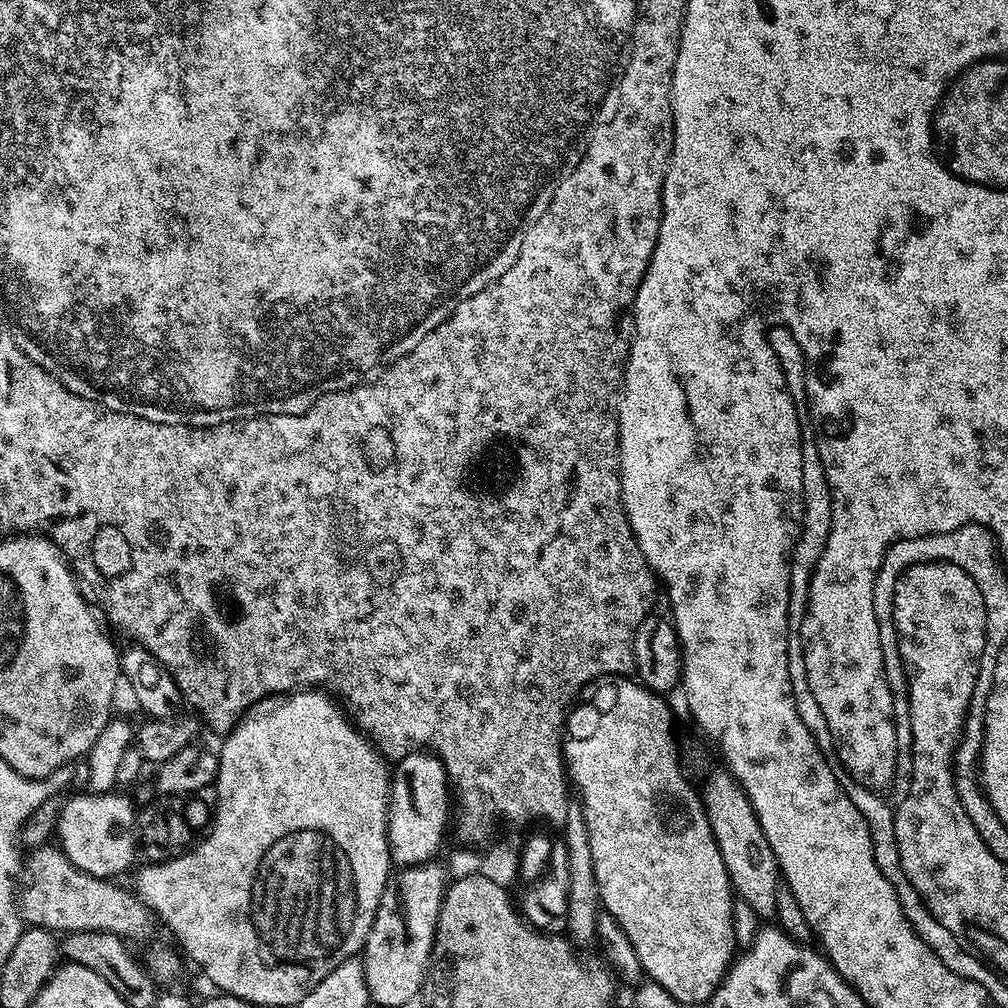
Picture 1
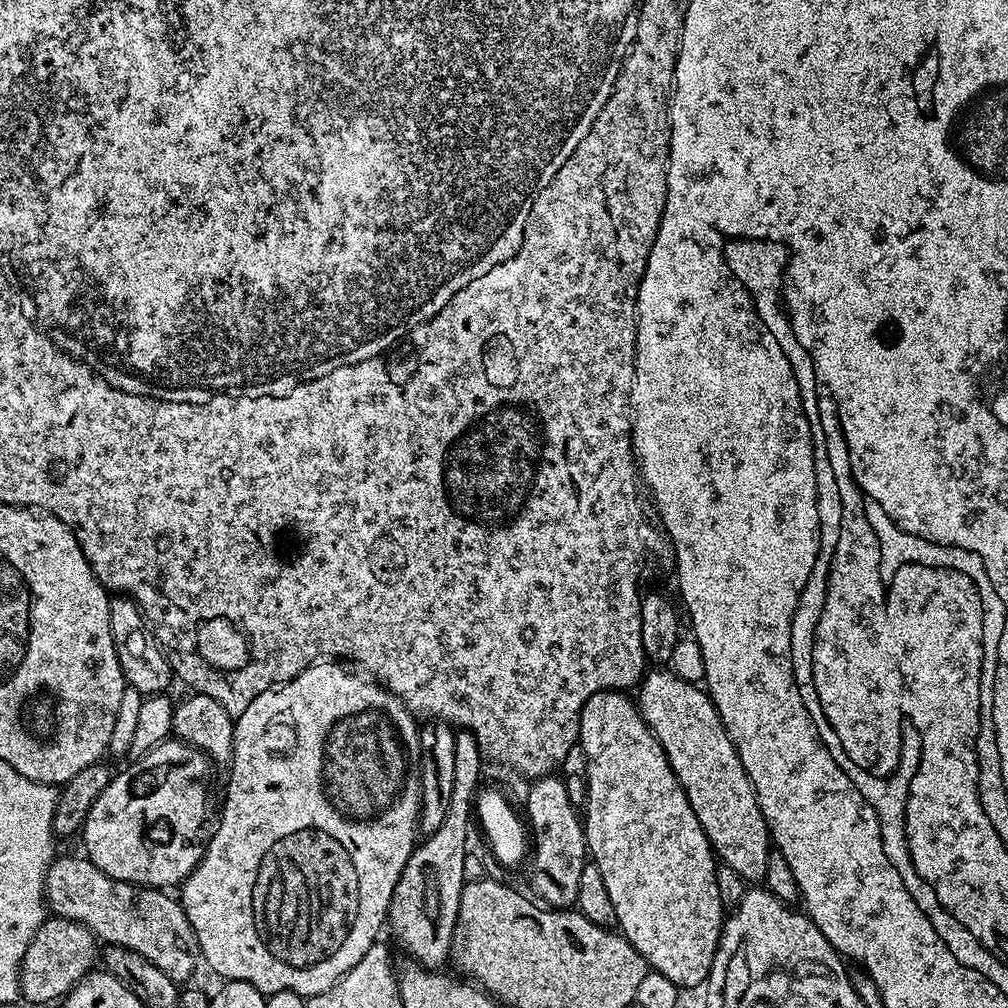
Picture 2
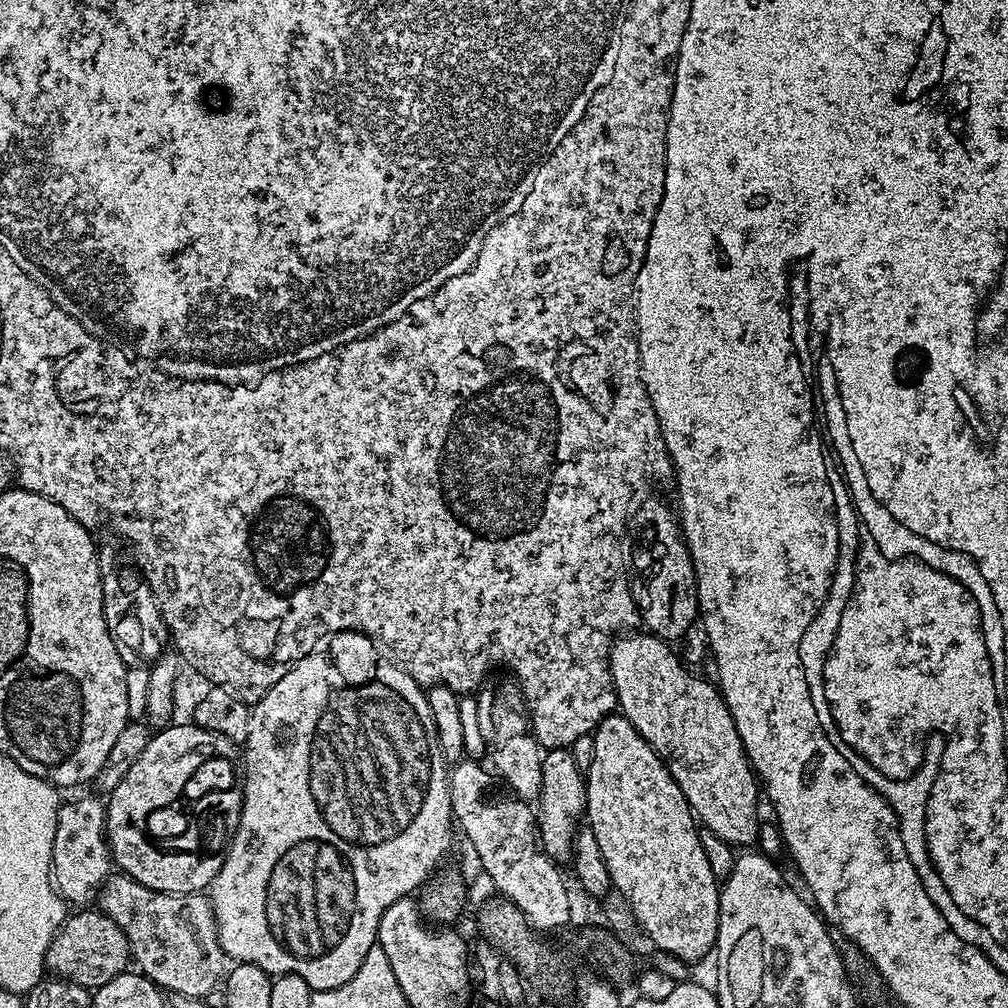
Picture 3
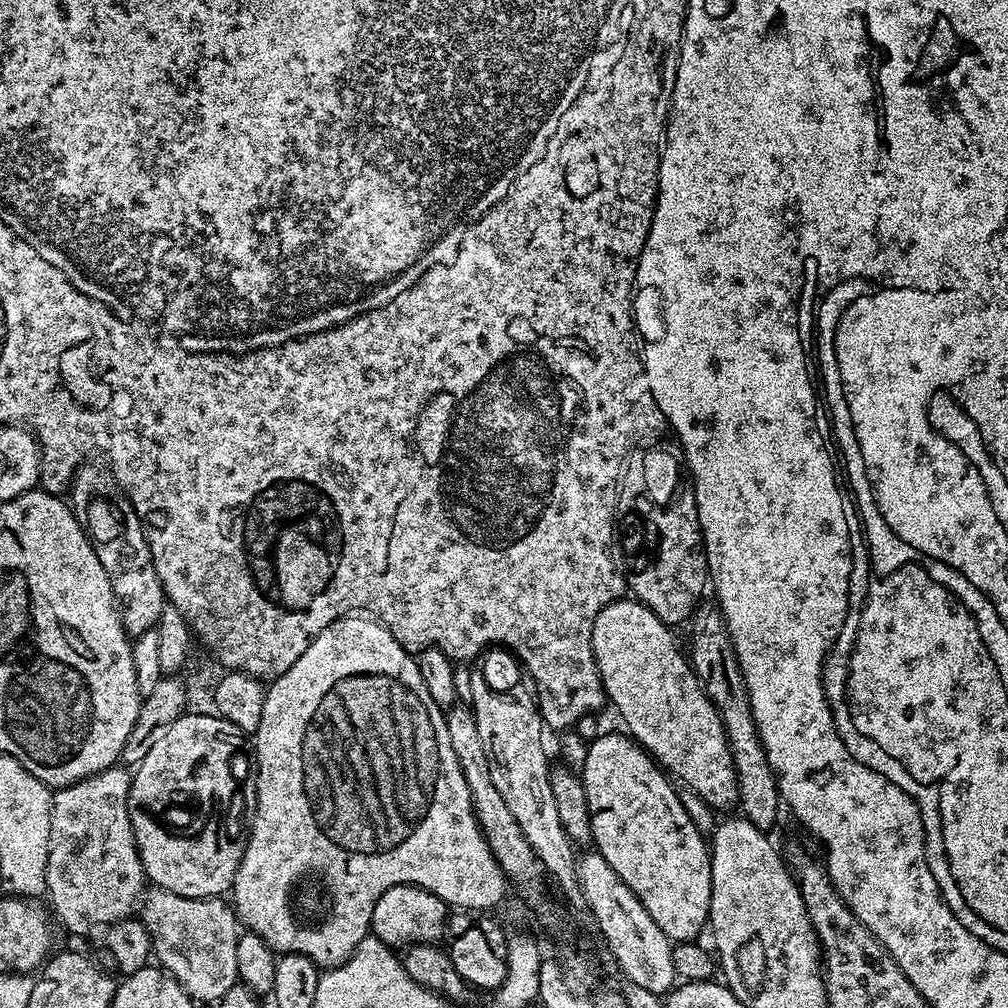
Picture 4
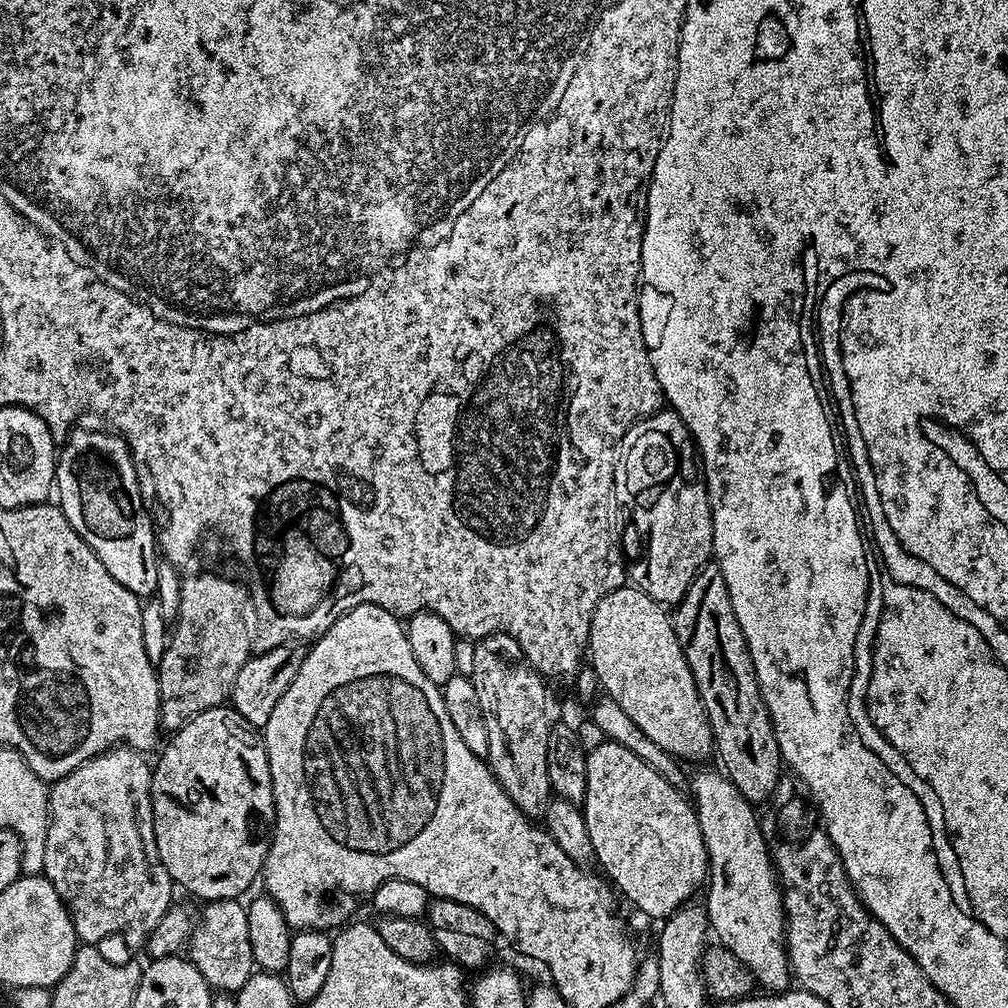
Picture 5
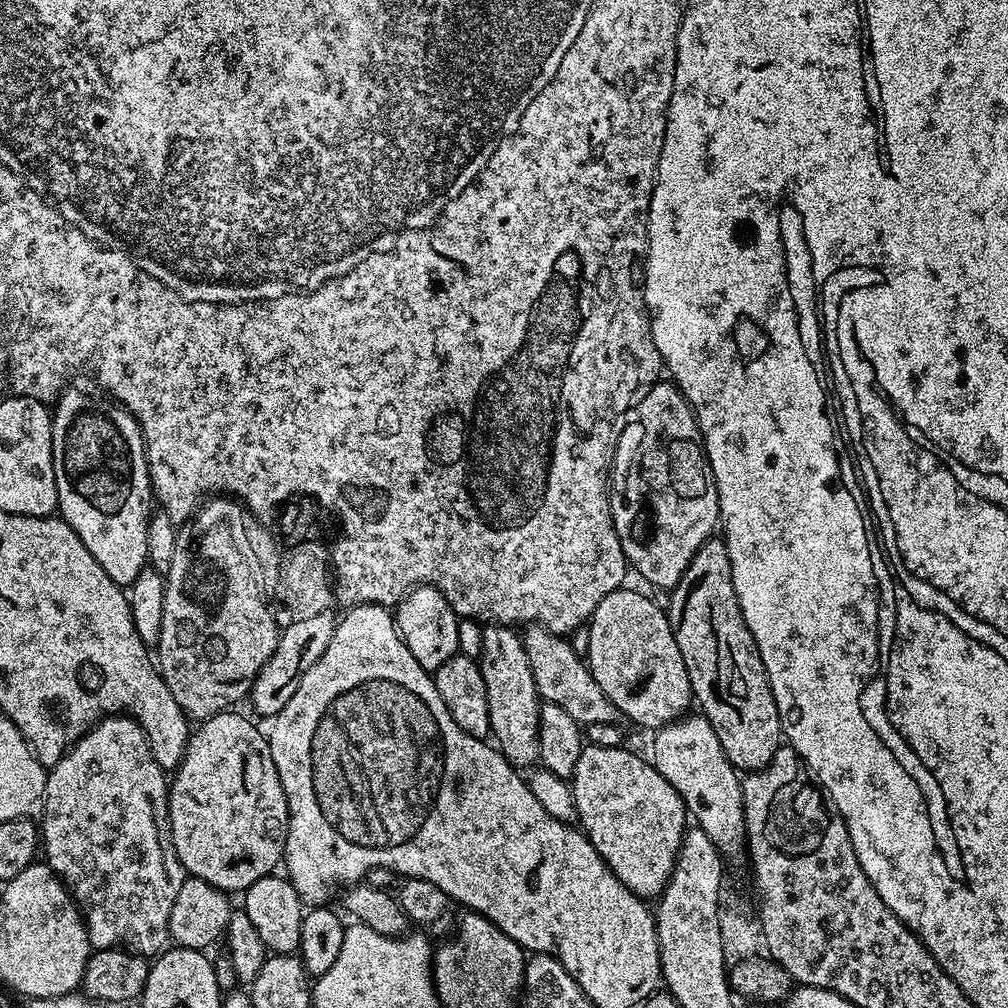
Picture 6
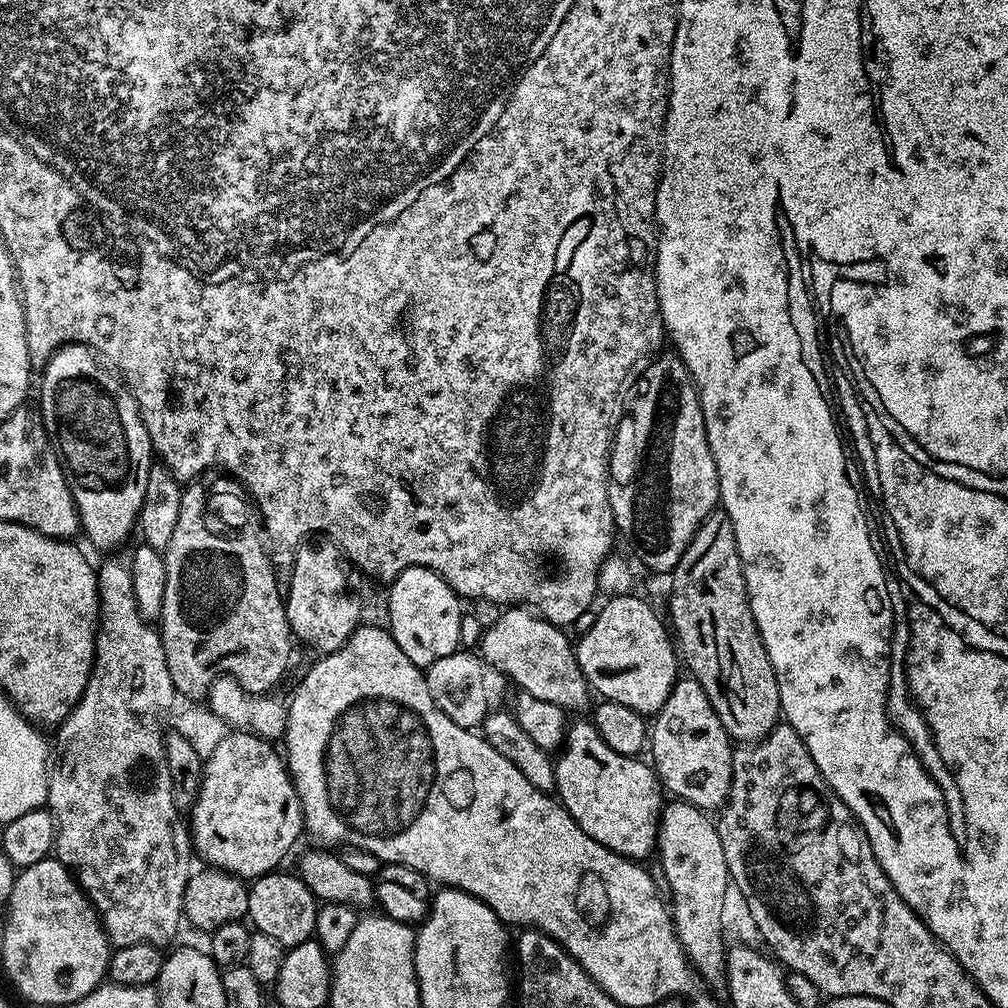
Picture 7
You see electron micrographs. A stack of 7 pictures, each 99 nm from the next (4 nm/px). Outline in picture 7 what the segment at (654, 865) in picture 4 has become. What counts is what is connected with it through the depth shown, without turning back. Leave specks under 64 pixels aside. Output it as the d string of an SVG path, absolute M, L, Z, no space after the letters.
M587 719L577 724L575 721L569 727L564 747L559 749L554 760L555 795L574 822L578 822L594 842L637 862L657 851L656 838L660 835L662 811L662 788L658 777L647 763L644 765L640 760L636 756L615 753Z

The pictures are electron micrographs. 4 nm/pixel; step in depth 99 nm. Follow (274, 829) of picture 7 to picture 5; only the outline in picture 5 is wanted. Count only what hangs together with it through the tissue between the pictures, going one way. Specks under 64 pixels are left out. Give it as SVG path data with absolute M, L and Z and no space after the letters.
M221 706L219 708L211 708L205 712L200 712L192 720L185 722L179 730L171 733L167 737L168 745L164 749L159 749L160 757L157 758L156 764L154 760L154 767L152 768L152 821L154 822L154 838L156 839L156 845L158 846L158 854L160 855L160 861L162 866L166 866L166 870L170 874L173 885L185 888L192 896L197 896L200 902L211 902L214 900L235 900L243 897L243 892L251 886L252 883L257 883L258 877L264 871L264 859L268 853L268 843L272 840L272 823L276 821L276 807L274 806L274 798L272 797L272 779L270 778L270 762L268 761L268 751L264 748L264 741L258 735L257 729L250 726L250 722L246 722L246 718L242 718L242 714L235 712L230 706Z

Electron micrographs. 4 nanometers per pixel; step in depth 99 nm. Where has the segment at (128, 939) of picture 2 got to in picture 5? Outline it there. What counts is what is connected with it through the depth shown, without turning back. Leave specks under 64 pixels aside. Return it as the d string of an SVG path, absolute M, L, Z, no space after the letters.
M239 899L214 900L203 905L204 921L195 925L187 940L186 956L216 992L236 994L254 973L250 950L248 909Z

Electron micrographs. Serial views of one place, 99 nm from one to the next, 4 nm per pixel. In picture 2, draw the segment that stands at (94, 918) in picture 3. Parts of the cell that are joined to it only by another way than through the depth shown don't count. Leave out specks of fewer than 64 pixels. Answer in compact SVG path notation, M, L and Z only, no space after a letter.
M47 917L34 934L20 967L21 997L34 1004L55 1003L88 975L98 960L98 941L88 928L70 919Z

